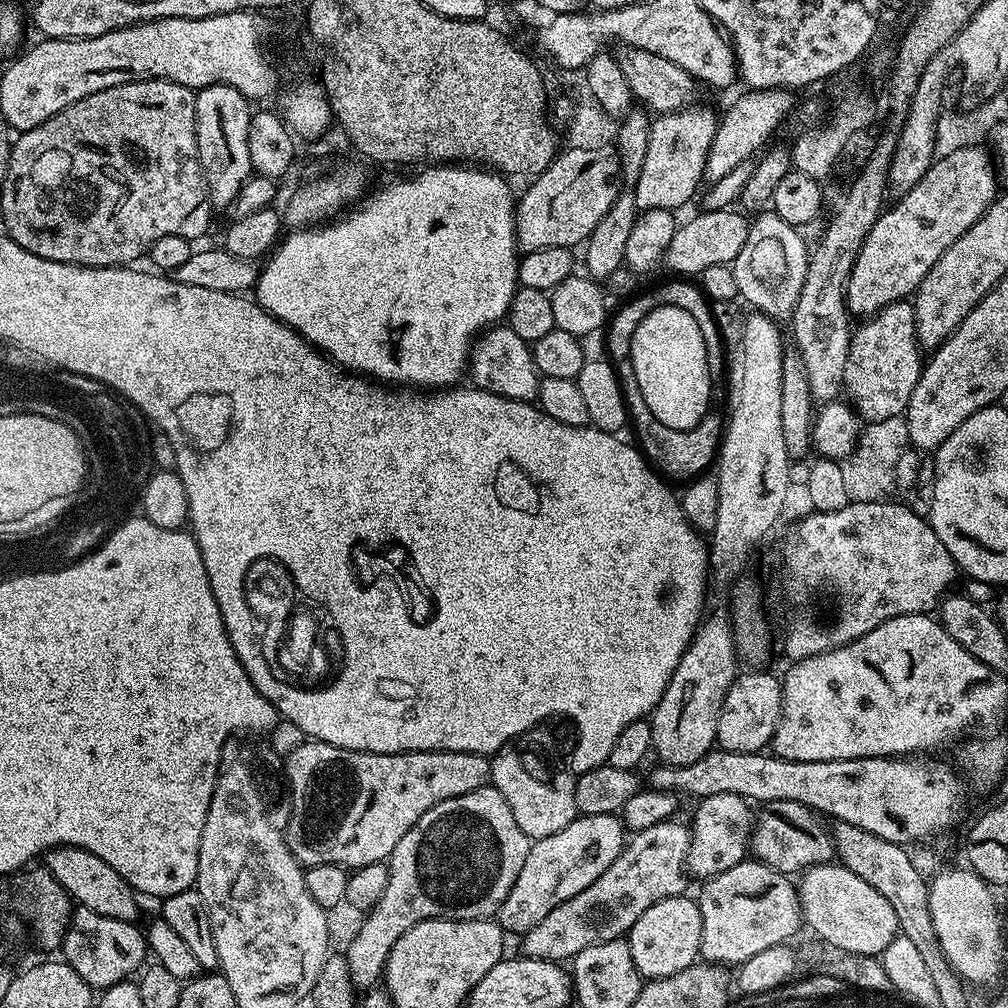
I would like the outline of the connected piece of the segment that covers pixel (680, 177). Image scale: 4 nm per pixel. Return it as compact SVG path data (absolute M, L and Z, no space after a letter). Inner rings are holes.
M696 107L660 114L651 121L646 158L634 181L636 206L641 213L657 212L663 208L677 210L695 194L696 186L704 180L704 167L716 133L718 116L708 108Z

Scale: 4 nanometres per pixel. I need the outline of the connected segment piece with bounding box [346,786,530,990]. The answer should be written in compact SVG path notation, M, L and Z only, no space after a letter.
M485 786L430 806L430 810L426 810L426 814L422 814L410 830L406 830L402 842L394 846L387 861L390 882L386 886L386 894L382 894L382 898L367 913L358 936L346 951L350 978L355 987L368 990L381 983L394 942L398 942L398 938L402 938L402 934L418 922L495 917L502 902L506 902L506 894L510 894L510 886L514 886L514 878L518 878L518 870L522 870L522 862L526 862L529 843L528 836L518 830L518 822L514 822L514 814L510 814L506 798L502 798L494 787Z

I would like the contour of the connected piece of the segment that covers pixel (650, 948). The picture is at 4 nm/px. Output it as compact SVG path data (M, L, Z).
M691 895L671 896L662 902L654 902L638 922L626 933L630 946L630 958L645 981L670 978L692 964L700 955L702 920L700 908Z

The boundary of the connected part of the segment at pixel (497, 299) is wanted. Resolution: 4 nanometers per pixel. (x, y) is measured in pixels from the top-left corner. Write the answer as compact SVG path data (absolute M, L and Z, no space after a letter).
M460 162L421 167L413 171L416 172L413 176L408 176L405 180L392 180L389 184L374 189L368 197L365 195L359 201L360 208L354 209L353 212L345 211L343 213L345 216L341 220L332 218L315 226L289 231L279 241L275 251L267 257L268 265L259 269L254 289L255 303L280 323L287 324L301 340L315 346L321 353L328 354L331 348L338 347L345 340L345 350L356 352L356 364L364 372L377 372L380 376L389 376L396 384L413 384L416 388L428 388L424 390L447 390L459 385L460 375L463 372L465 375L469 367L474 341L507 317L520 278L516 243L518 200L515 195L512 197L512 188L507 184L509 181L496 170L485 170L480 166L464 167L468 166Z

